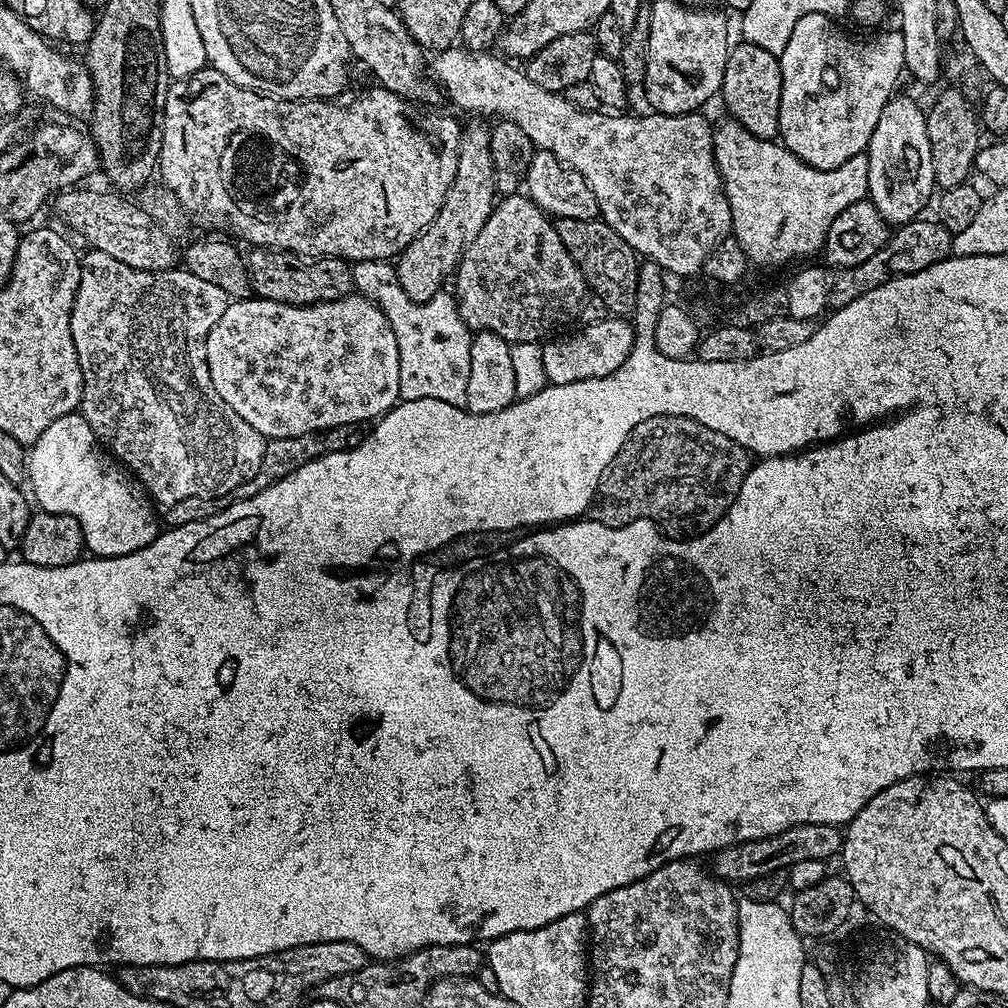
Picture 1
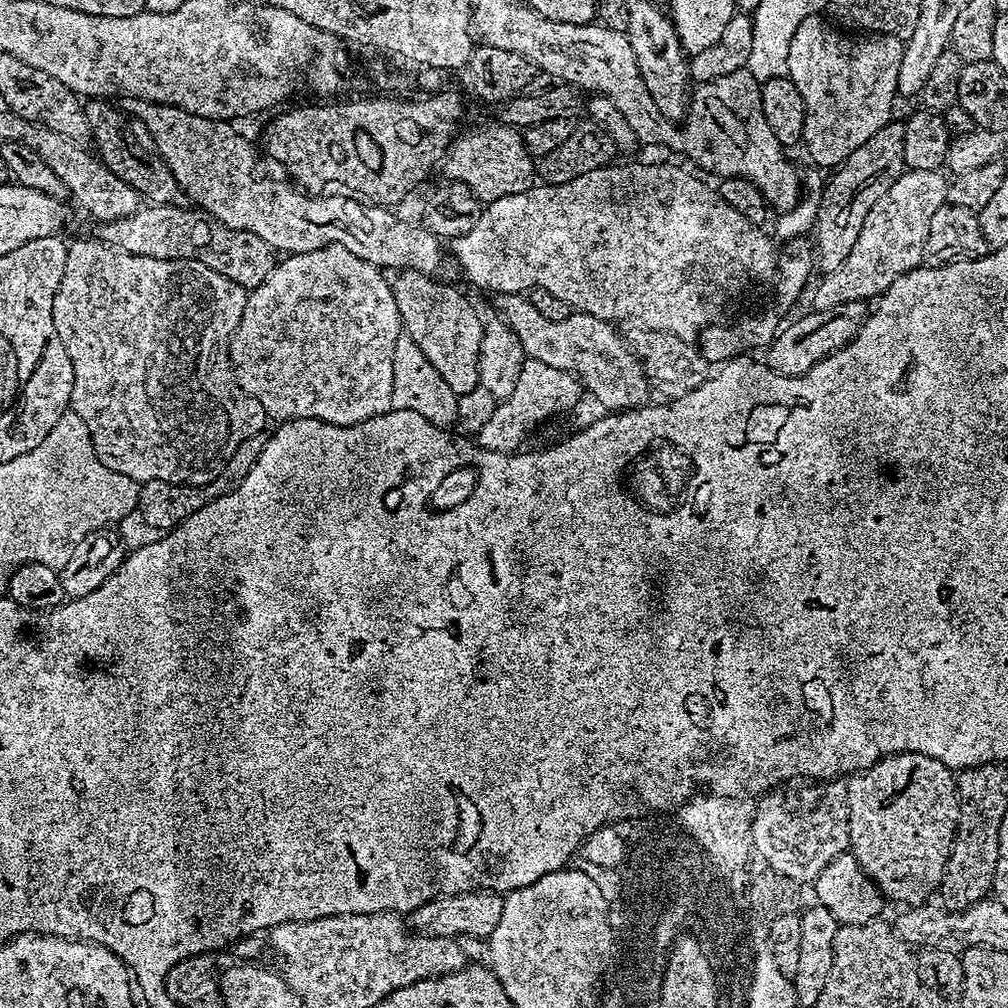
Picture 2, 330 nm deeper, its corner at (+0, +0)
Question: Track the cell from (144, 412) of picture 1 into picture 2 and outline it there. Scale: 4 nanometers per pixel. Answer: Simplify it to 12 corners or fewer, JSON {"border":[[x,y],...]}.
{"border":[[68,244],[54,330],[104,466],[208,486],[265,431],[245,288]]}

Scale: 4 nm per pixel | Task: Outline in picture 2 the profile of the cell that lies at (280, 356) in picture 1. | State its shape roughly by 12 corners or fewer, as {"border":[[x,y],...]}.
{"border":[[285,255],[228,344],[276,422],[392,408],[389,277]]}

